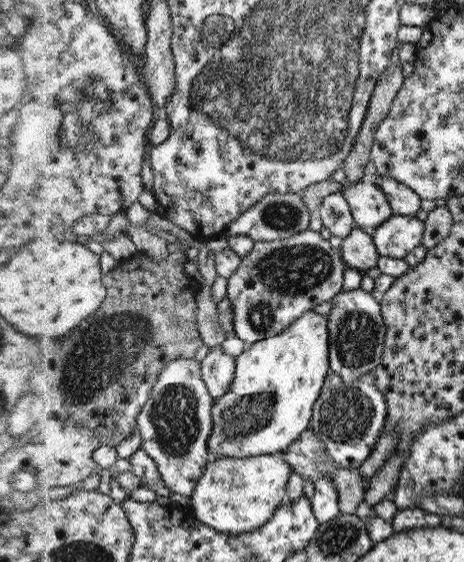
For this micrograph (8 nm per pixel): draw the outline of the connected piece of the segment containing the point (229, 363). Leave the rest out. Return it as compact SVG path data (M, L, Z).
M221 345L210 350L203 360L202 372L214 398L221 399L231 391L236 378L237 358L229 355Z

